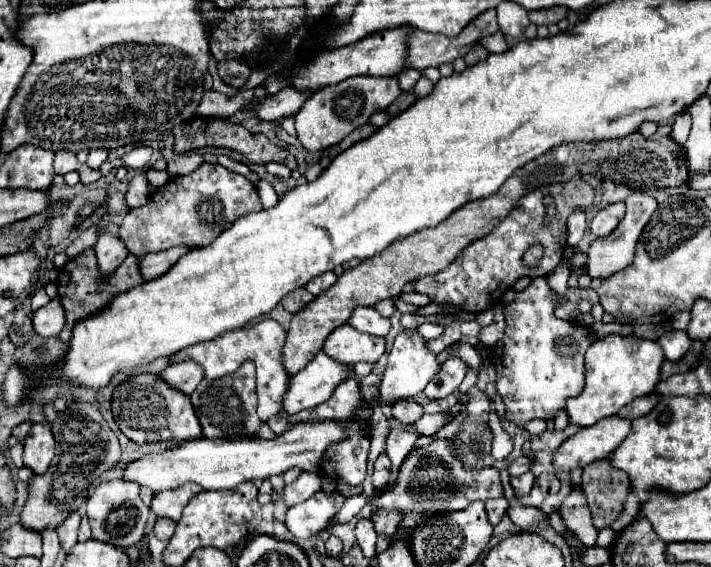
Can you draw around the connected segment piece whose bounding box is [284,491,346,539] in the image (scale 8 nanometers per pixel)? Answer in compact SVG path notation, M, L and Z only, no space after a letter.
M318 491L310 499L290 507L286 511L284 523L294 537L308 539L312 535L318 535L328 525L328 521L334 517L344 501L346 497L340 493L328 495L324 491Z

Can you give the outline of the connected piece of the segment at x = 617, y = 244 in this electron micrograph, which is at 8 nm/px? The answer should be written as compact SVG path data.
M632 193L628 199L626 199L626 215L624 219L620 221L620 225L608 235L608 237L602 237L602 239L596 239L590 249L588 249L588 263L586 263L586 273L592 277L592 279L608 279L612 277L614 273L622 271L624 267L628 267L634 259L634 247L638 243L638 235L642 233L642 227L650 221L652 213L656 211L658 203L654 197L650 195L642 195L642 193Z

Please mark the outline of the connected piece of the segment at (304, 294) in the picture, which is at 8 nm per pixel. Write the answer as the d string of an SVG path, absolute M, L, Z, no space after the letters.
M300 287L300 289L294 289L290 295L286 295L286 297L282 299L282 305L284 305L286 311L298 313L298 311L304 309L312 299L314 299L314 295L308 293L304 287Z

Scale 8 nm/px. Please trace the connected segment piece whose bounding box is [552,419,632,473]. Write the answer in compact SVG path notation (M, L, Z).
M602 419L598 427L586 427L580 429L576 435L568 437L556 451L554 451L554 469L560 471L572 471L578 467L584 467L588 463L606 459L622 439L626 439L632 423L626 423L626 419Z

